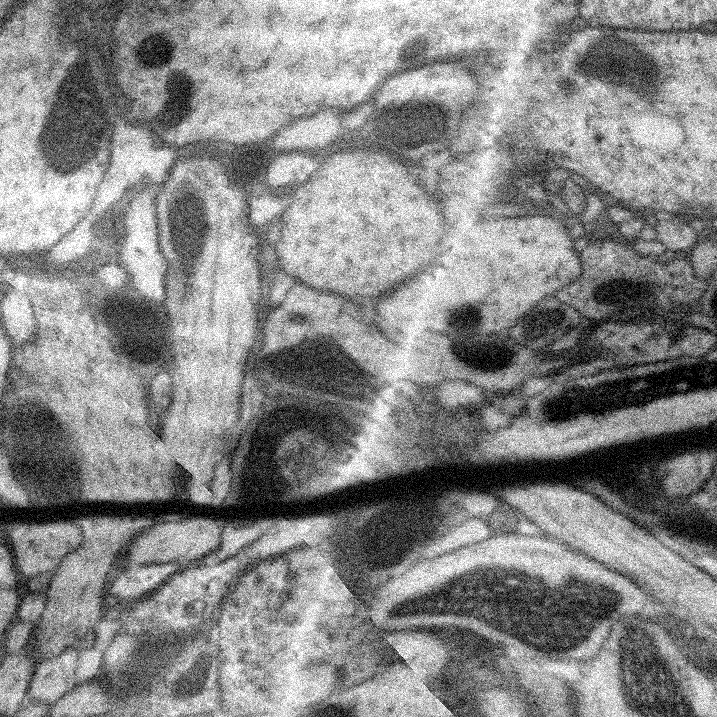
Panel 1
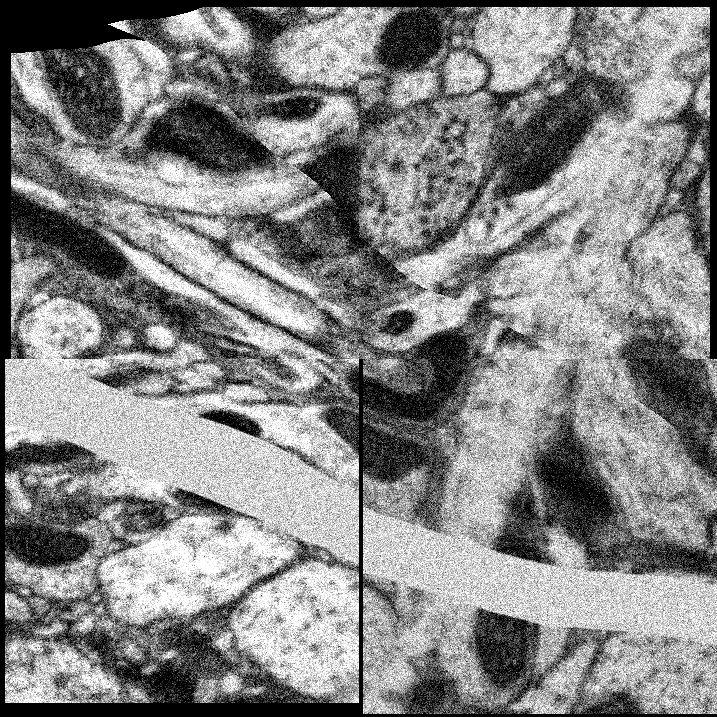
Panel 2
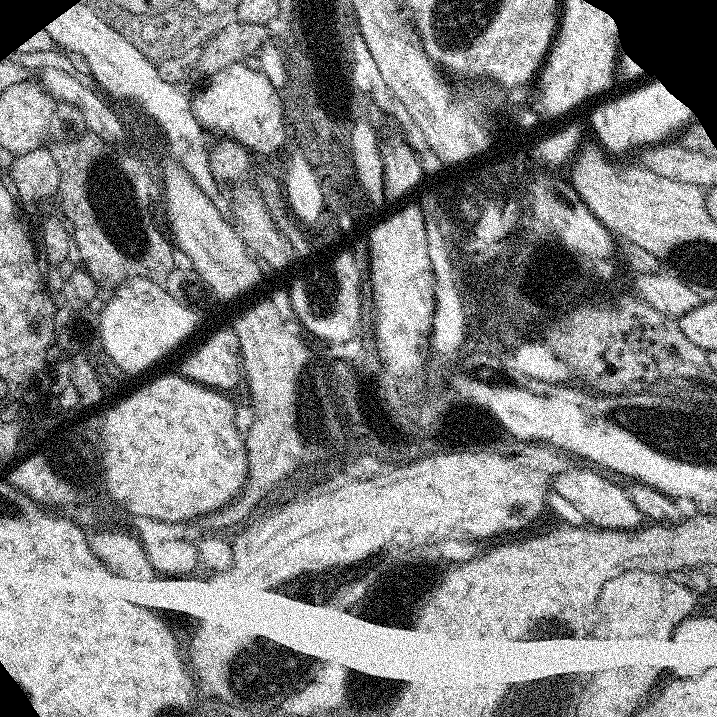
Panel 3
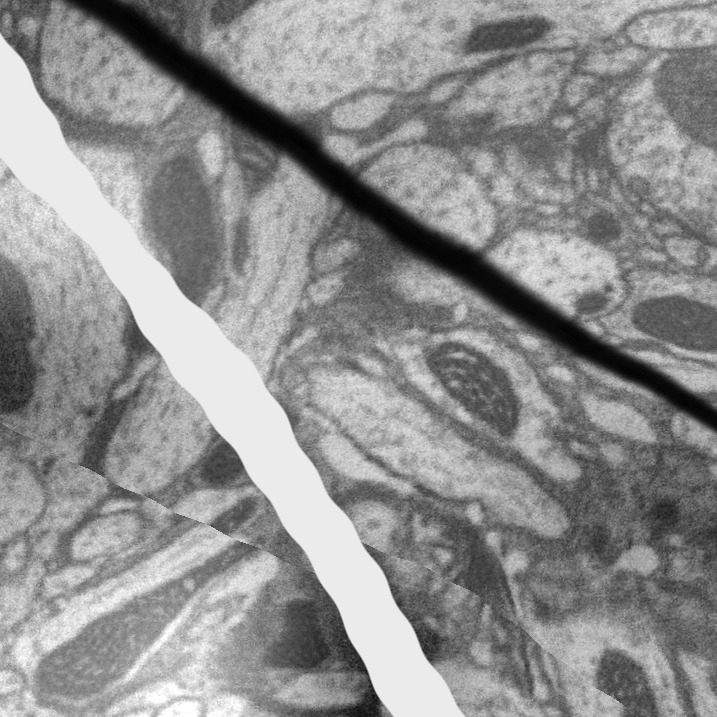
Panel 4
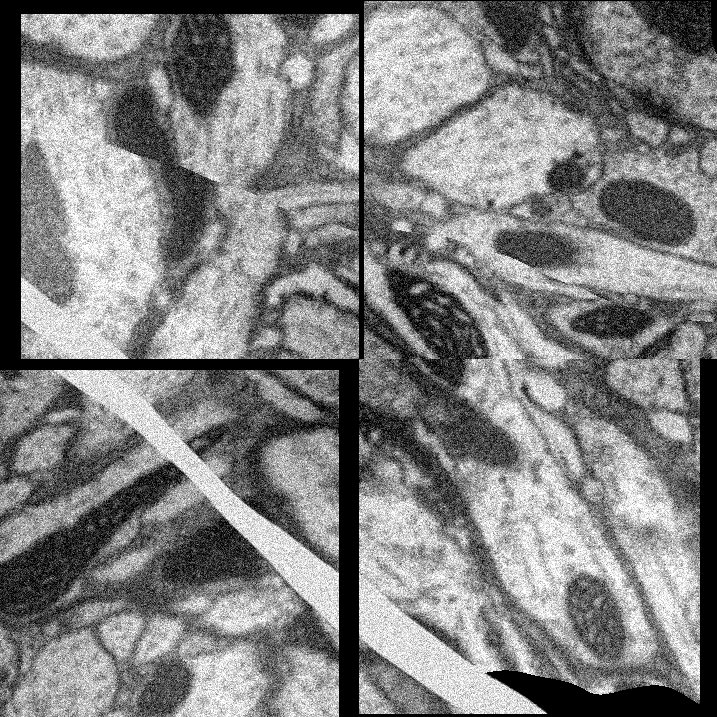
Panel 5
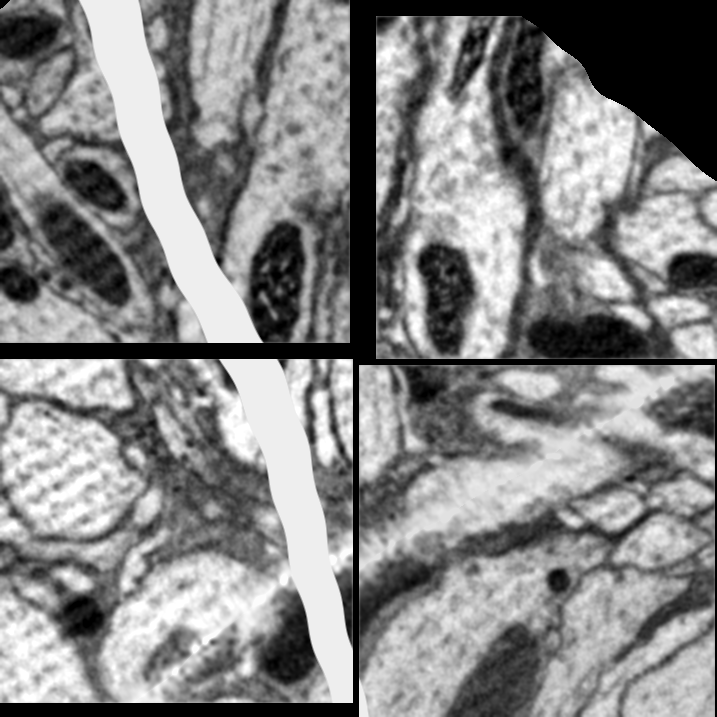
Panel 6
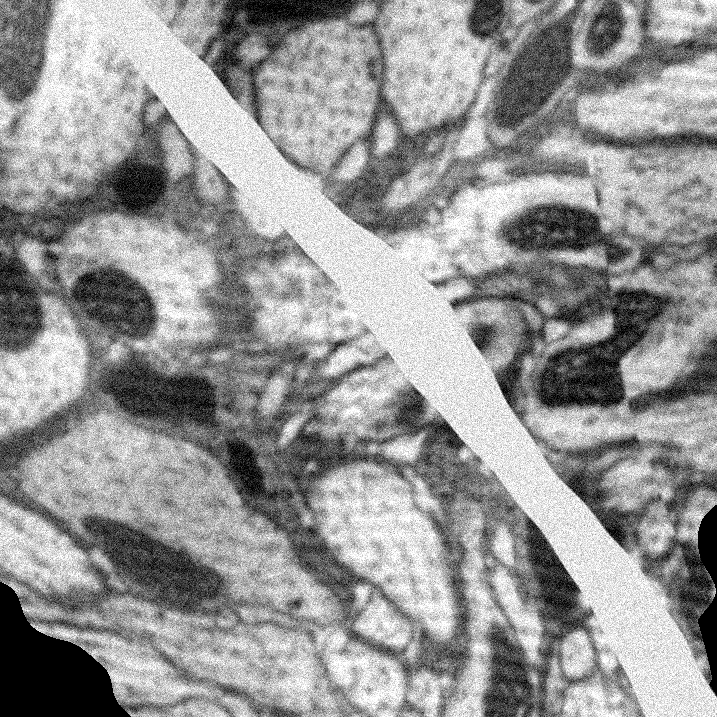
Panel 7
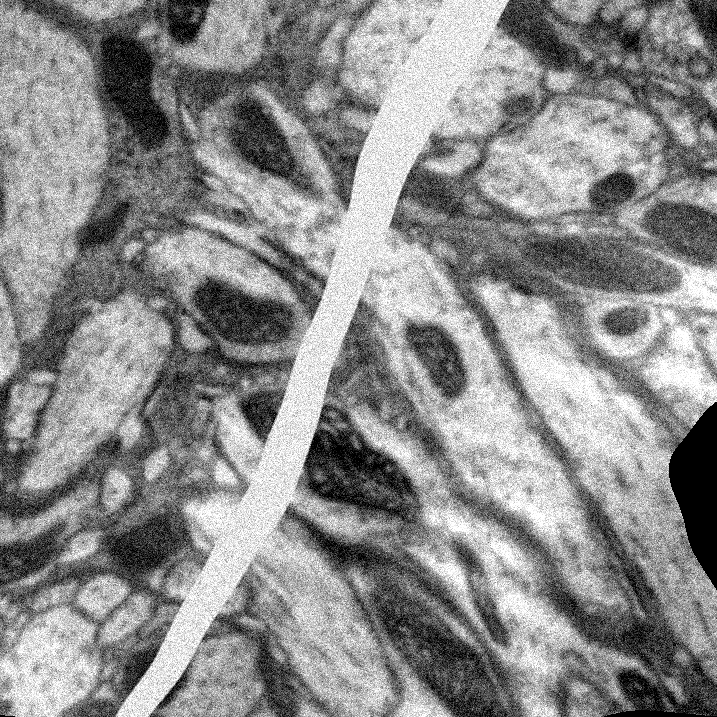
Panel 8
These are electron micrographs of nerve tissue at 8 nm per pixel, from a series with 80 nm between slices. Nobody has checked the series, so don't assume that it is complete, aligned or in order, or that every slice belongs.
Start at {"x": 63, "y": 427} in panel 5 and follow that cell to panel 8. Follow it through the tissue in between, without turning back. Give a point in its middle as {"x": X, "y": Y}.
{"x": 19, "y": 415}

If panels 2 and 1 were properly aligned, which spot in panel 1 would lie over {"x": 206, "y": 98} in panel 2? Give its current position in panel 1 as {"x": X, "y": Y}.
{"x": 527, "y": 647}

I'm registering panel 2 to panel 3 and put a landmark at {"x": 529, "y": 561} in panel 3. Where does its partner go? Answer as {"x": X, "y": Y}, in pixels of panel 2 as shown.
{"x": 565, "y": 341}

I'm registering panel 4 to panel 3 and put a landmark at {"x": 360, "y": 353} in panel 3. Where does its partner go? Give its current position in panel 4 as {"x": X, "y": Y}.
{"x": 398, "y": 370}

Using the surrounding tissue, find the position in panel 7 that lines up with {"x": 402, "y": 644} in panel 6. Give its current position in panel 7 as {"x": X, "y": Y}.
{"x": 187, "y": 472}

